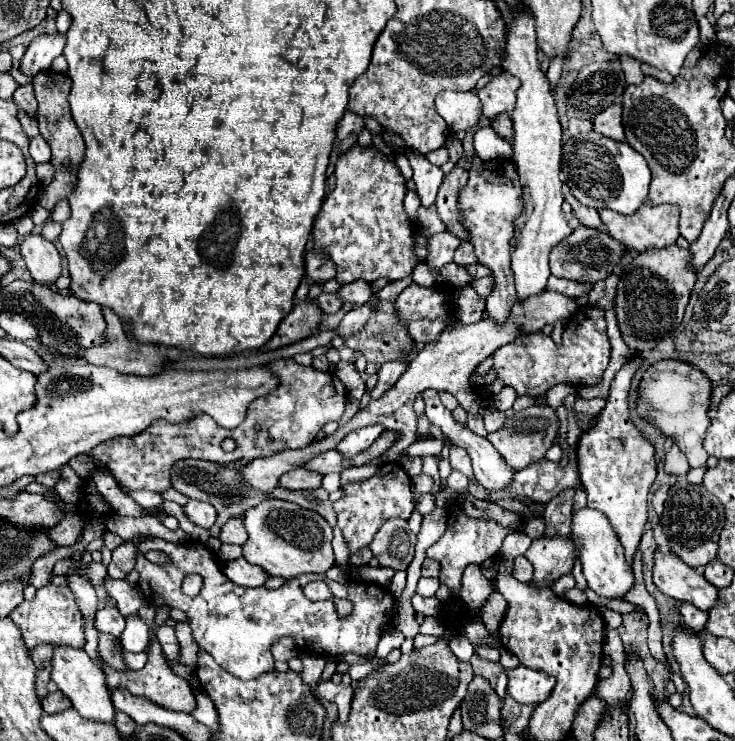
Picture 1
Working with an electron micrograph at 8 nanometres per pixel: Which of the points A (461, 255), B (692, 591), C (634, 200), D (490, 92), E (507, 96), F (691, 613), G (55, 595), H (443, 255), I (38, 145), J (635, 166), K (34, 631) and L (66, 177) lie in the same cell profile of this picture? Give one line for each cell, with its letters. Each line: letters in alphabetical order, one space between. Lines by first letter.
A
B
C J
D E
F
G K
H
I
L

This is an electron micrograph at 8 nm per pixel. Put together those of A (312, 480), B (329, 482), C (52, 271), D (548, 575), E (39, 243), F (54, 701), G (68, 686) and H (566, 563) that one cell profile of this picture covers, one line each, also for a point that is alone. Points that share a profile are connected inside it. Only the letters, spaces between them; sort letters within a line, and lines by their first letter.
A
B
C E
D H
F
G

